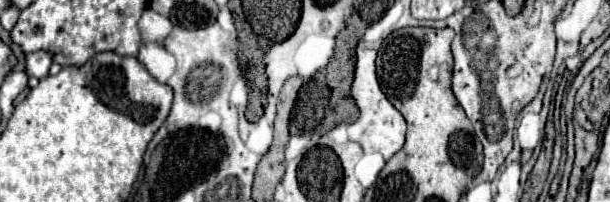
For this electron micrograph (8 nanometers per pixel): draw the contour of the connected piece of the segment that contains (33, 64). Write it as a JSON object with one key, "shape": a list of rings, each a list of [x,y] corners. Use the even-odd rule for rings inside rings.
{"shape":[[[44,50],[40,52],[32,52],[32,54],[26,54],[24,56],[24,62],[26,62],[26,74],[28,76],[34,76],[34,78],[44,78],[48,74],[48,68],[52,66],[52,58],[50,54],[46,54]]]}

